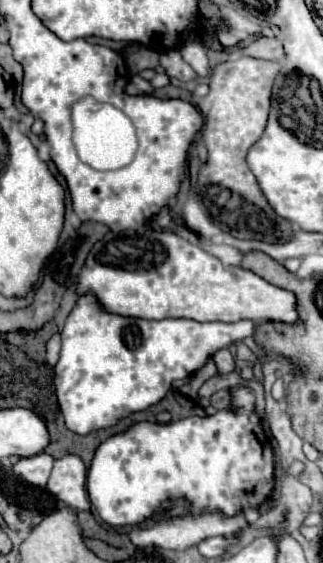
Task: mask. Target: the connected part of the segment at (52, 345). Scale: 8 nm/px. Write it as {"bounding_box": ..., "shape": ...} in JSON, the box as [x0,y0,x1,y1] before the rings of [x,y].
{"bounding_box":[46,334,60,366],"shape":[[[54,334],[46,344],[46,360],[48,360],[50,366],[56,364],[58,354],[60,354],[60,334]]]}

